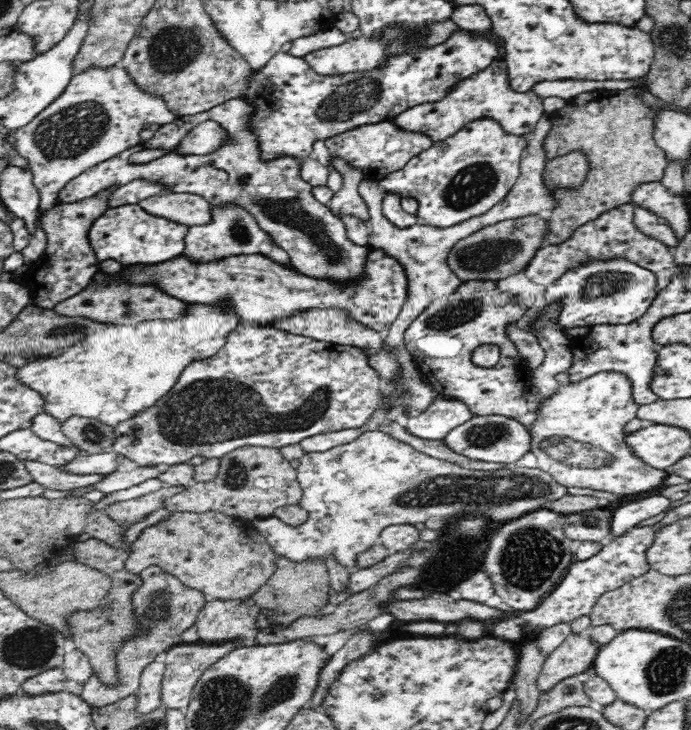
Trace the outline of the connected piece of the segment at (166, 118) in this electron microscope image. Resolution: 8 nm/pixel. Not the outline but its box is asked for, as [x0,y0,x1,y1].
[14,65,176,263]

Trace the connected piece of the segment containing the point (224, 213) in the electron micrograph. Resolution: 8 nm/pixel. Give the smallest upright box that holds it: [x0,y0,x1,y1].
[183,204,290,266]

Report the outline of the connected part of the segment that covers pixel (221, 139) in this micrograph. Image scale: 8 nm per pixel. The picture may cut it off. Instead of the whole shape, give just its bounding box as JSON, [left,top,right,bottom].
[169,120,226,155]

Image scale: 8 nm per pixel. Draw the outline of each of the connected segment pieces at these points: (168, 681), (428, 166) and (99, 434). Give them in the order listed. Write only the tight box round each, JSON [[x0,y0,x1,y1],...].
[[161,638,247,710],[377,118,526,228],[61,415,115,455]]

